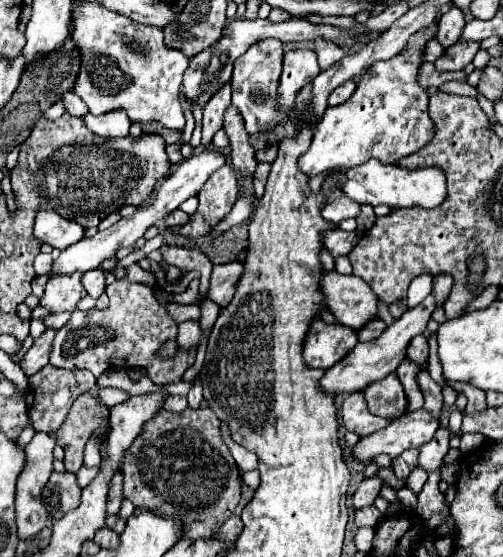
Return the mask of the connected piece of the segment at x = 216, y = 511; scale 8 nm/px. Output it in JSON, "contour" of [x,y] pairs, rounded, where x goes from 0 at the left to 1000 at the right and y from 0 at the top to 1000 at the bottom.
{"contour":[[[318,734],[298,756],[286,759],[278,785],[247,810],[247,831],[239,838],[247,853],[247,896],[262,899],[266,910],[298,914],[314,928],[346,932],[362,943],[362,968],[425,968],[433,946],[465,921],[477,899],[477,856],[473,835],[465,831],[453,803],[441,795],[433,774],[433,749],[421,734],[378,734],[358,741]]]}

